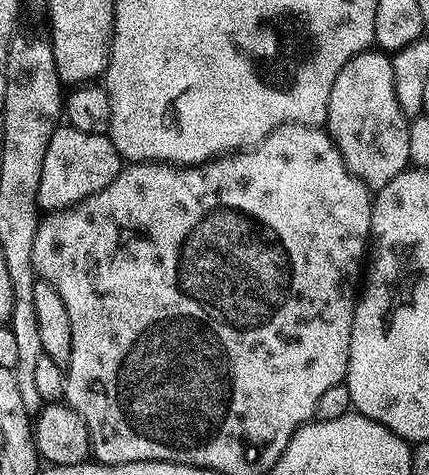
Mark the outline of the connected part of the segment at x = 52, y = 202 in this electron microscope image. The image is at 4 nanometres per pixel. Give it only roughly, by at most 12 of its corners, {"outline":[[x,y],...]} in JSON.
{"outline":[[53,131],[38,206],[109,187],[125,162],[110,136]]}

